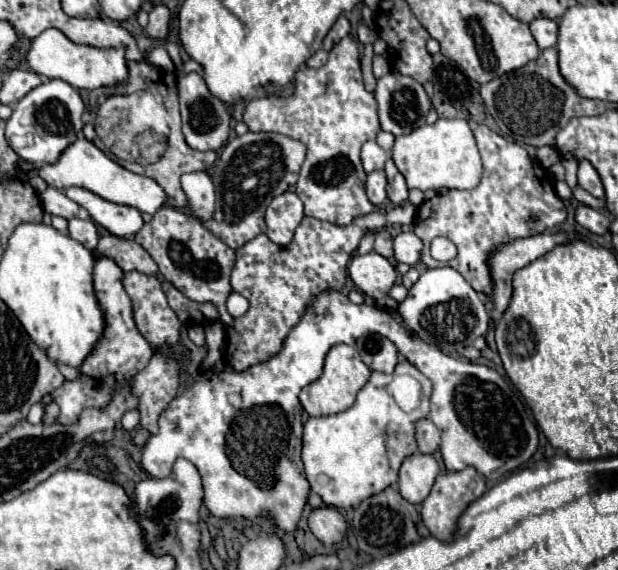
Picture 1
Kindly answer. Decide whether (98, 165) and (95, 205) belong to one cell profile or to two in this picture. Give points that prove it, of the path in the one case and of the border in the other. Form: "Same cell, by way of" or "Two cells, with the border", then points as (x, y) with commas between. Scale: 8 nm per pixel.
Two cells, with the border (64, 191), (72, 187), (86, 188), (93, 191), (97, 196), (109, 200), (109, 202), (133, 206), (133, 208), (137, 208), (142, 213)

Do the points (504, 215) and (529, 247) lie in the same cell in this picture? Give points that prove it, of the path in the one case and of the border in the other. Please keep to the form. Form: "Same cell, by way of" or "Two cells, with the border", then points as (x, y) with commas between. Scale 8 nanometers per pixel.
Two cells, with the border (487, 258), (490, 251), (493, 251), (494, 247), (499, 246), (499, 244), (513, 242), (517, 238), (530, 238), (538, 233), (555, 231)

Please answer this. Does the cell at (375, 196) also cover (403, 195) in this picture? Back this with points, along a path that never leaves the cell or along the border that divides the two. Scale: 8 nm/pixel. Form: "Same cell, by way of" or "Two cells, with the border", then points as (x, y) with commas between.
Two cells, with the border (384, 169), (388, 178), (388, 202)

